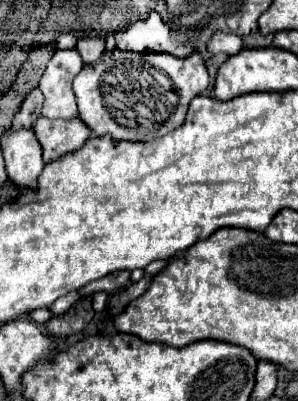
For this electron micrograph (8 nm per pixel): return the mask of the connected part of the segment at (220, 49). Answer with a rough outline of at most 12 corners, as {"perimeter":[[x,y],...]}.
{"perimeter":[[236,34],[212,36],[208,50],[234,56],[244,48]]}

